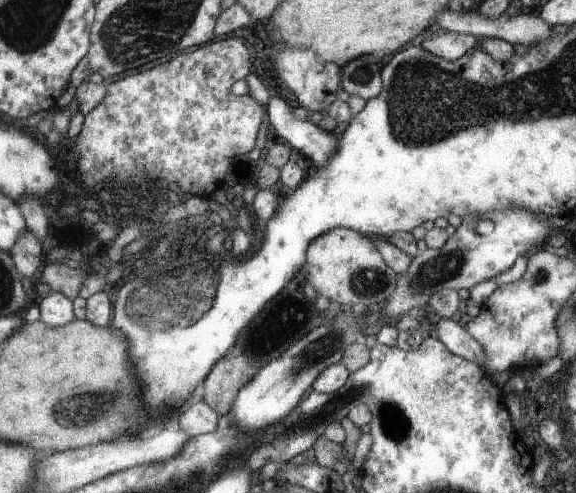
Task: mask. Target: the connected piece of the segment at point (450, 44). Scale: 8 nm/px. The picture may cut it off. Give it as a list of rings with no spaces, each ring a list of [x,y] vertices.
[[[443,30],[436,36],[427,37],[421,44],[421,48],[439,58],[455,61],[474,48],[478,40],[477,36],[471,34]]]

